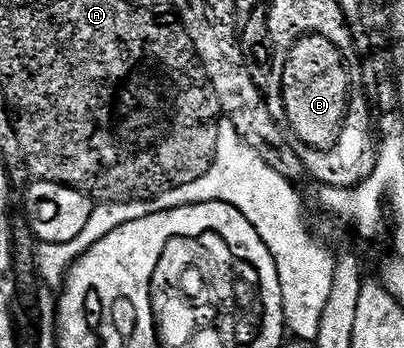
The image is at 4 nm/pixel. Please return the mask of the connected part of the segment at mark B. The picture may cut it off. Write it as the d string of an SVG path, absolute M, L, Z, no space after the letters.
M308 34L295 42L288 52L280 99L293 131L309 148L328 149L337 142L349 111L351 91L344 57L330 39Z

